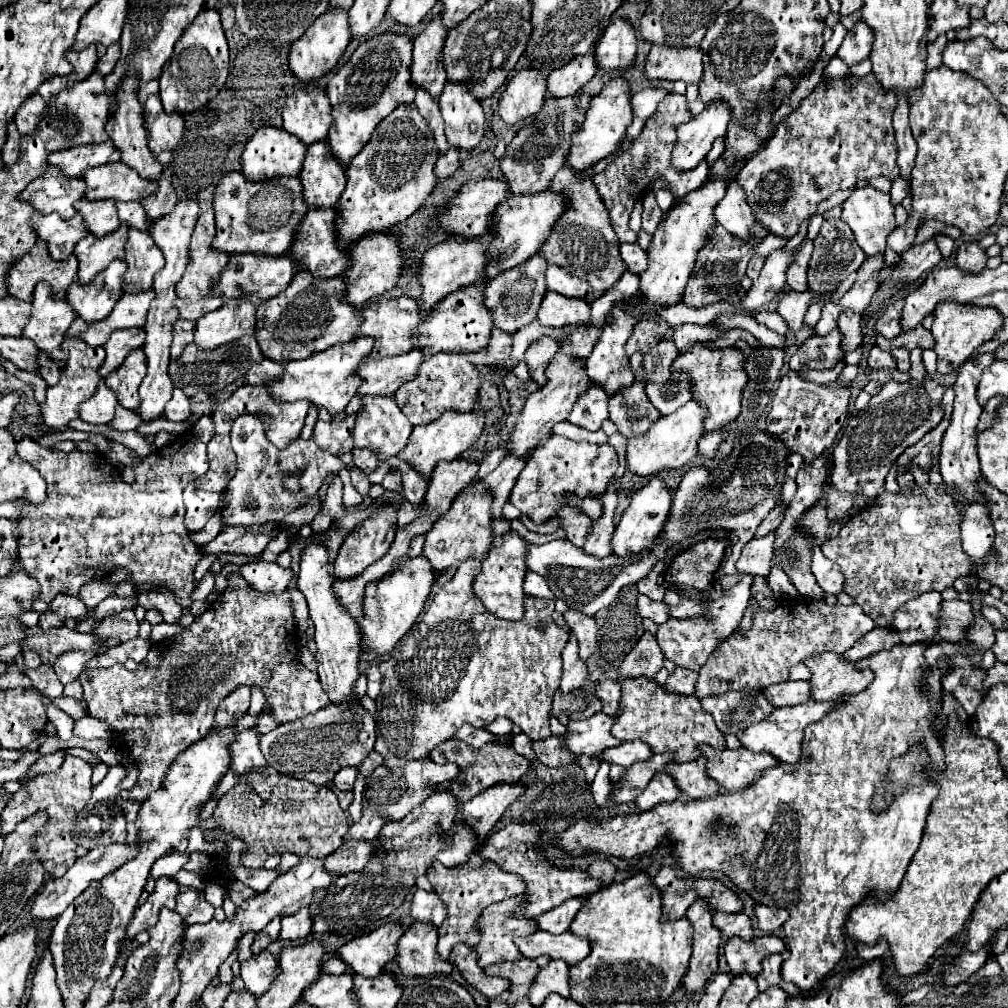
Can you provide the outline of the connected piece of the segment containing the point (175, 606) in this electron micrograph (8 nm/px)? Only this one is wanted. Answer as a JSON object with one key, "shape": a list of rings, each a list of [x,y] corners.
{"shape":[[[157,585],[155,589],[149,589],[149,591],[143,591],[139,593],[137,597],[137,603],[145,609],[153,609],[153,611],[159,611],[163,615],[163,621],[165,623],[179,623],[181,615],[183,615],[183,609],[181,605],[177,603],[177,597],[173,595],[173,591],[165,585]]]}

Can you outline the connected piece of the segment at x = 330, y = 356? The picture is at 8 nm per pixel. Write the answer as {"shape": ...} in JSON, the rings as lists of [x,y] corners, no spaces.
{"shape":[[[357,337],[353,343],[337,343],[329,351],[321,351],[303,361],[291,361],[285,365],[283,379],[267,383],[269,393],[281,401],[299,401],[309,399],[313,405],[325,407],[331,415],[337,415],[353,399],[357,389],[363,385],[363,379],[357,375],[357,367],[373,351],[373,337]]]}

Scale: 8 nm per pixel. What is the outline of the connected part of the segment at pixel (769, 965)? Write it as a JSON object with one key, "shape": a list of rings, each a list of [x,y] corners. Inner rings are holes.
{"shape":[[[769,955],[763,959],[763,969],[761,973],[757,975],[757,983],[759,983],[759,991],[765,991],[769,987],[781,987],[785,991],[793,991],[791,995],[799,995],[797,987],[791,985],[791,983],[785,983],[781,979],[781,955]]]}

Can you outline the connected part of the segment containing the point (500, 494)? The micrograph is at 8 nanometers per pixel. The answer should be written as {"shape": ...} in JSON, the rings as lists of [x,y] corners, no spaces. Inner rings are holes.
{"shape":[[[507,455],[495,471],[491,471],[485,477],[485,483],[489,483],[489,491],[493,491],[493,495],[497,495],[497,499],[493,501],[493,517],[501,515],[501,509],[505,505],[505,501],[509,499],[509,493],[515,485],[517,475],[521,473],[521,469],[525,467],[527,459],[525,457],[517,457],[517,455]]]}

